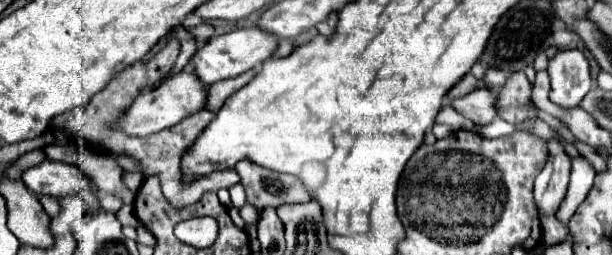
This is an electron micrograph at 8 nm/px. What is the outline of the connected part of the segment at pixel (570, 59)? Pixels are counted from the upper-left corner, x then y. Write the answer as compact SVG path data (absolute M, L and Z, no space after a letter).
M562 50L550 64L550 100L564 108L576 108L590 90L590 64L580 50Z

